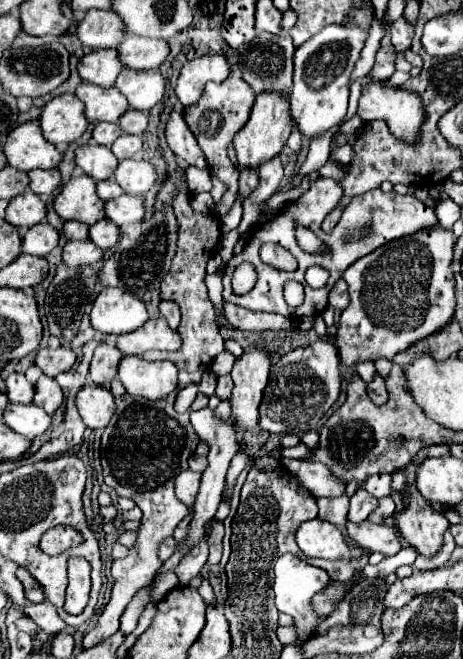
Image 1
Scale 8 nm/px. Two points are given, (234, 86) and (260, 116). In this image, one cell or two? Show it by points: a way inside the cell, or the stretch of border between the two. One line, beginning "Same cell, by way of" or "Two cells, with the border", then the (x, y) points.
Two cells, with the border (232, 143), (237, 131), (240, 131), (241, 127), (244, 127), (245, 123), (249, 120), (256, 94)

